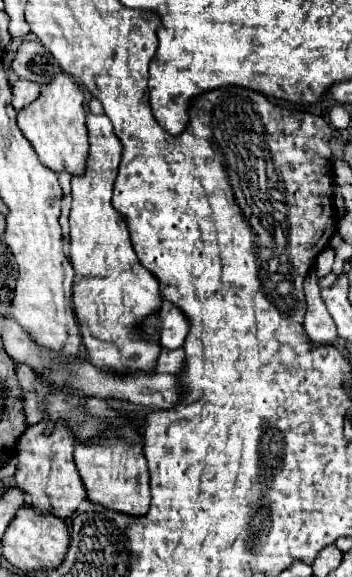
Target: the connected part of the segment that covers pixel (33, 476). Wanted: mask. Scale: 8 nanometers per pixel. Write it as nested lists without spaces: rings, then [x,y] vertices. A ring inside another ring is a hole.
[[[42,422],[30,426],[24,436],[20,438],[18,448],[18,470],[16,470],[16,484],[28,494],[28,504],[38,514],[52,514],[58,518],[70,518],[82,500],[86,500],[84,484],[78,476],[76,464],[72,460],[74,452],[74,438],[66,432],[66,426],[58,424],[50,436],[42,432]]]

